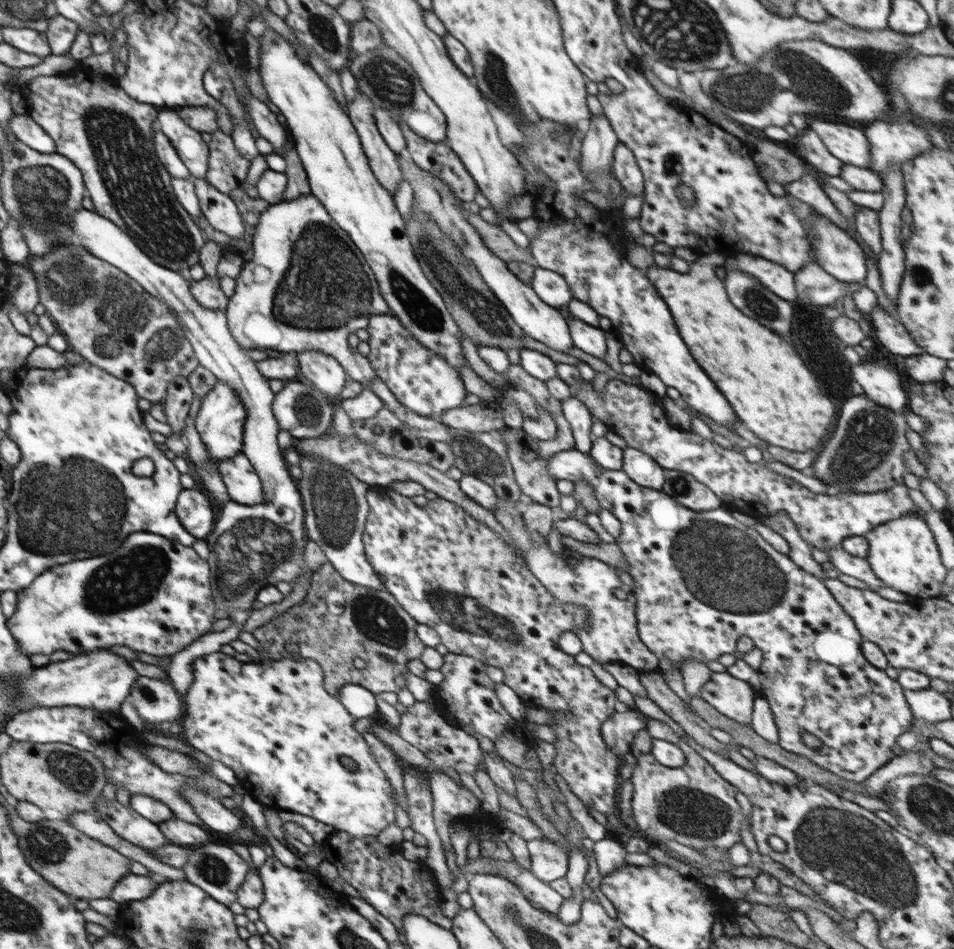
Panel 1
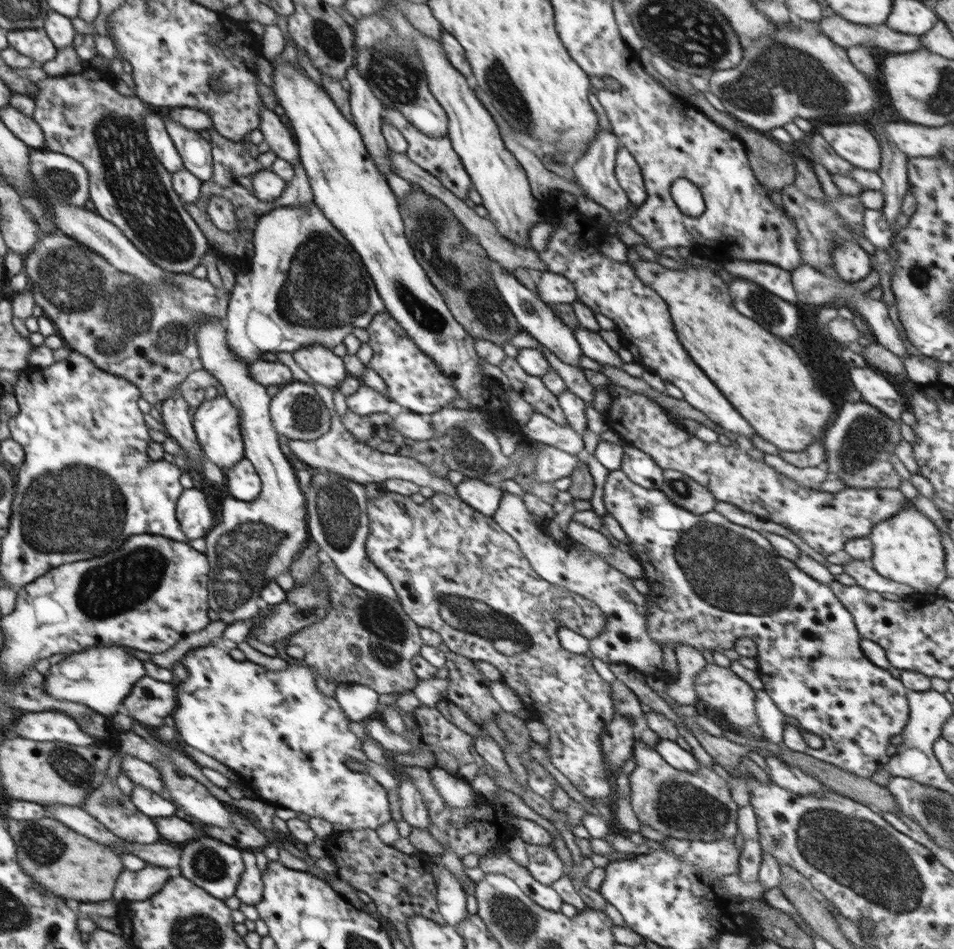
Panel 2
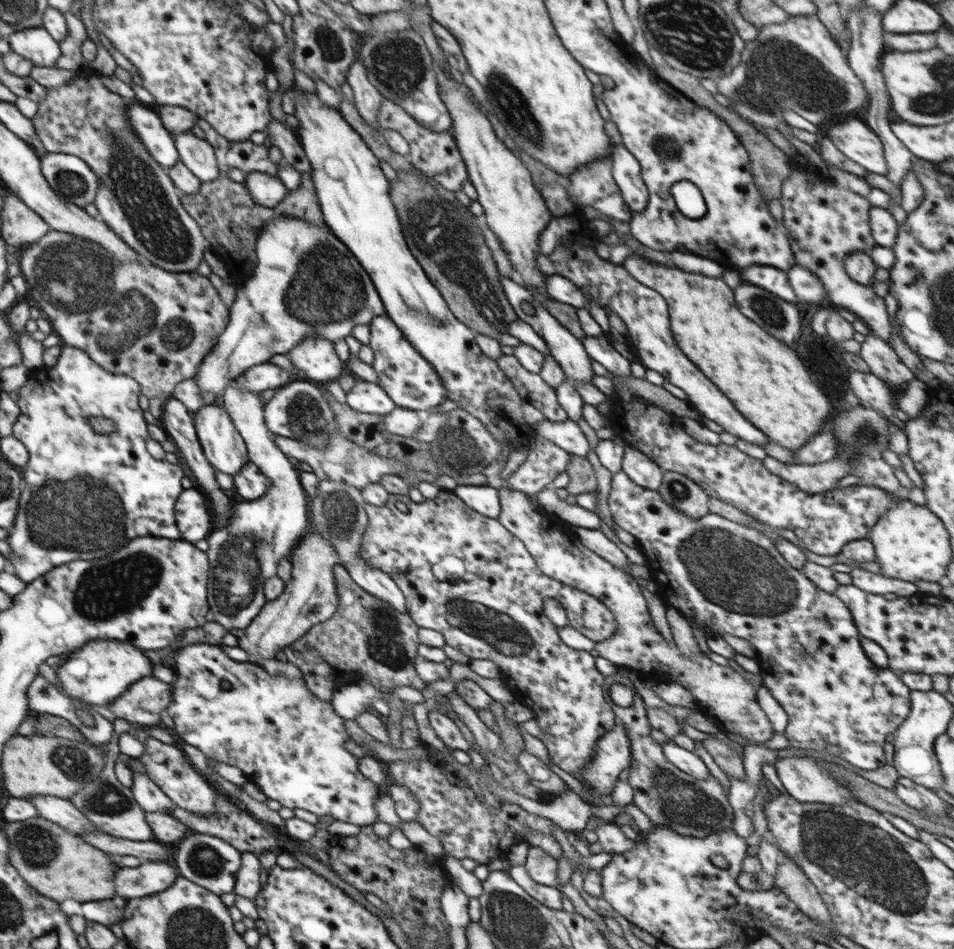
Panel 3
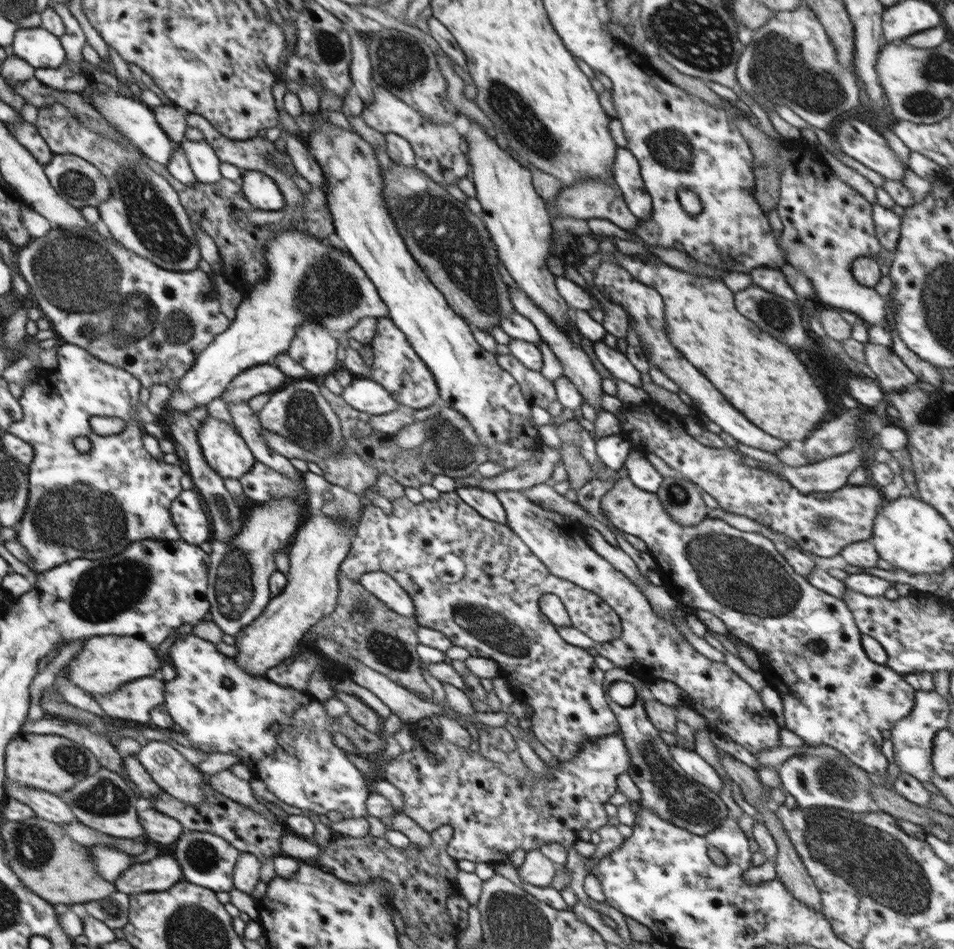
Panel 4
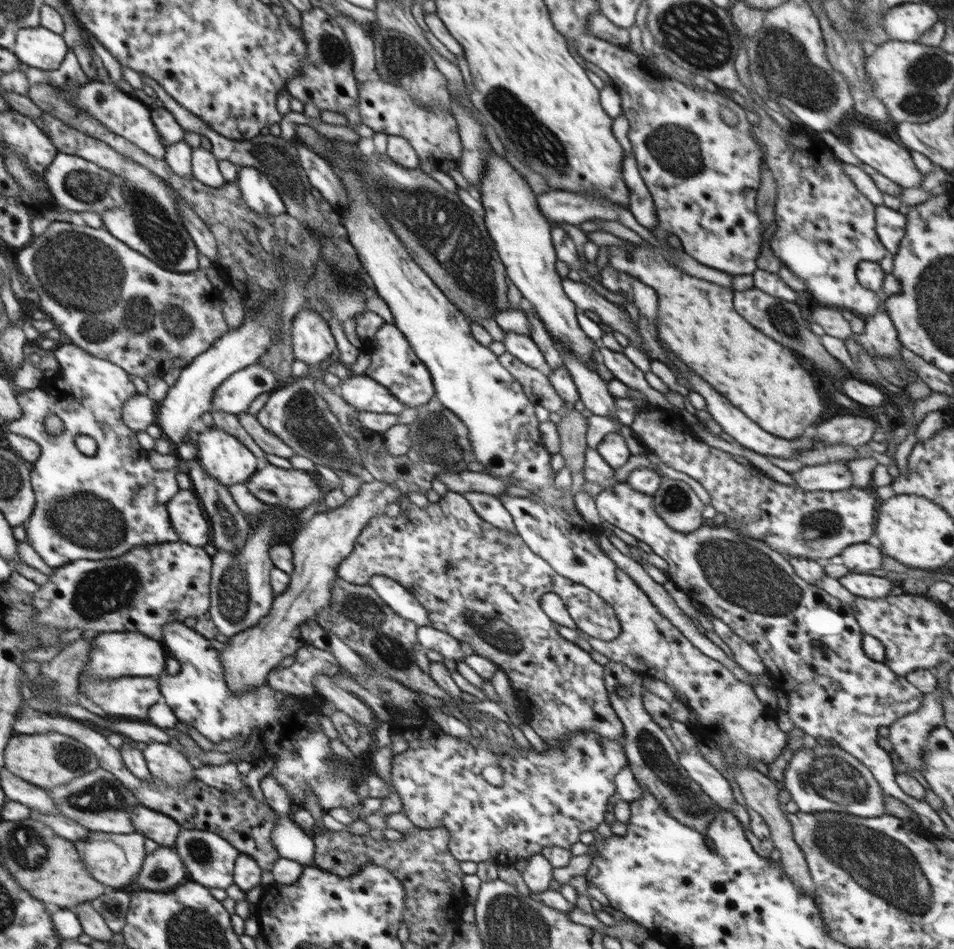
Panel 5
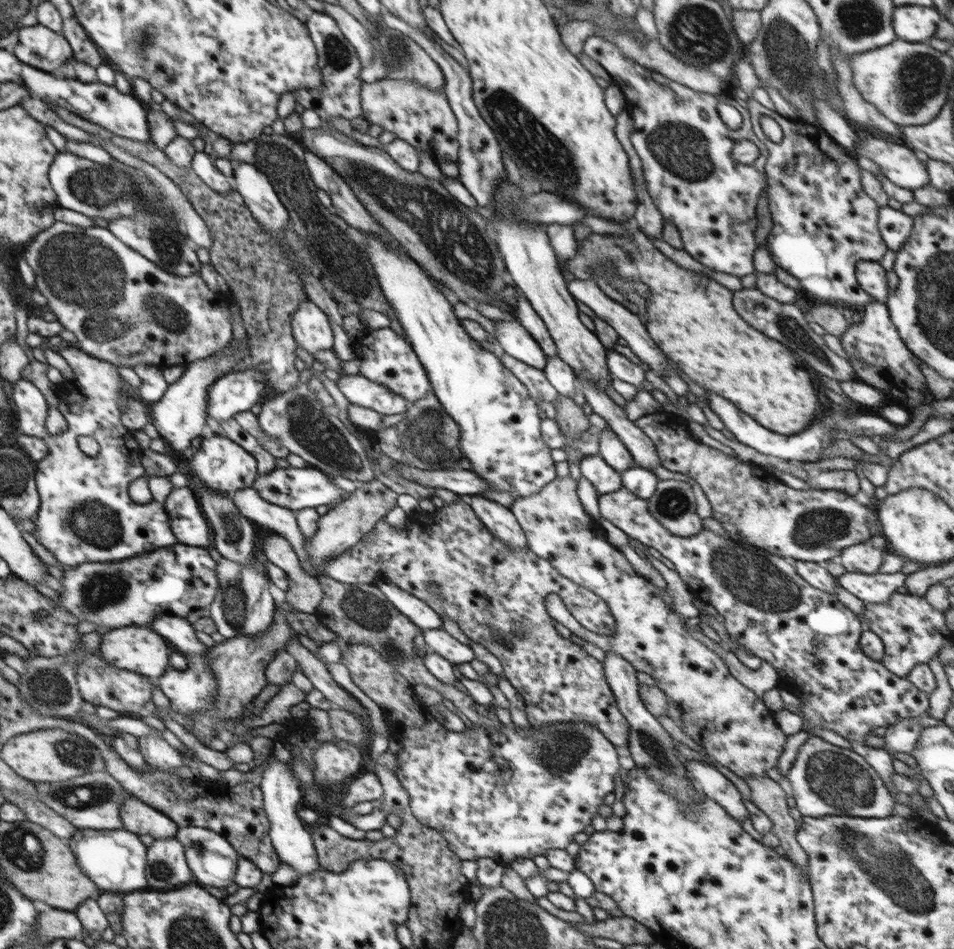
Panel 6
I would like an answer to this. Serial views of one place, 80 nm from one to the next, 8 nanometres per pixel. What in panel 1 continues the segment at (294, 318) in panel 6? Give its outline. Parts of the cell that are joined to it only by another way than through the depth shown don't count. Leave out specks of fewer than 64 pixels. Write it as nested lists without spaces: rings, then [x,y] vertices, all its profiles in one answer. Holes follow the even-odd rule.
[[[300,352],[296,358],[302,374],[318,391],[324,392],[333,403],[341,400],[340,391],[348,377],[336,358],[322,352]]]

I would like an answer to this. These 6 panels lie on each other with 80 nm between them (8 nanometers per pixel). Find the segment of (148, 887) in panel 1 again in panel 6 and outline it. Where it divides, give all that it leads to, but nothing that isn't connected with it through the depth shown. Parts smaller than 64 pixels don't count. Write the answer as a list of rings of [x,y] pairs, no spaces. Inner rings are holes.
[[[176,837],[154,839],[147,848],[145,873],[150,890],[168,891],[194,882],[184,848],[178,841]]]

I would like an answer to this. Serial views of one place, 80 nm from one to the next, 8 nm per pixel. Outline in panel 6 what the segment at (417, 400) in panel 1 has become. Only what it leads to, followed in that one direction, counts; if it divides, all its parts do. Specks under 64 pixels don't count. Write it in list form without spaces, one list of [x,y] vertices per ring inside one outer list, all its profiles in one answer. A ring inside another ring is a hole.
[[[390,327],[380,328],[379,330],[372,330],[369,333],[362,333],[352,344],[352,348],[355,349],[354,352],[356,352],[357,358],[360,359],[359,375],[390,389],[394,394],[403,396],[408,402],[412,403],[423,399],[427,395],[427,392],[432,390],[428,374],[424,371],[421,360],[417,357],[416,352],[414,352],[412,346],[402,333],[396,333]]]

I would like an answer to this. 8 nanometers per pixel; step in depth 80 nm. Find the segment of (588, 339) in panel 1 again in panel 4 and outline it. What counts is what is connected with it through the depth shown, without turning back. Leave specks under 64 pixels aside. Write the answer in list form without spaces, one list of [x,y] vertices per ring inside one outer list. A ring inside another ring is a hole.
[[[596,341],[593,347],[598,360],[611,375],[634,387],[642,385],[640,372],[630,363],[626,355],[608,347],[603,341]]]

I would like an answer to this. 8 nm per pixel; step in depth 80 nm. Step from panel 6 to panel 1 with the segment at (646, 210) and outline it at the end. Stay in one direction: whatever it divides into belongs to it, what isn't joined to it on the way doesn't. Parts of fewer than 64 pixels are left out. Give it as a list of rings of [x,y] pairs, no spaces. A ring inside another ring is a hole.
[[[619,142],[613,156],[613,174],[630,195],[640,196],[645,192],[643,174],[633,152]]]

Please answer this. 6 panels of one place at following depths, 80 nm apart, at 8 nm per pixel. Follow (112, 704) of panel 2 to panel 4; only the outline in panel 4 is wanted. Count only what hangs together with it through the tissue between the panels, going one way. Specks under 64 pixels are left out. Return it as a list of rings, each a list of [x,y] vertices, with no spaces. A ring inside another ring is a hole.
[[[91,636],[84,641],[83,649],[67,667],[67,678],[93,698],[121,687],[130,681],[155,676],[164,659],[156,655],[155,648],[140,637],[133,636]]]

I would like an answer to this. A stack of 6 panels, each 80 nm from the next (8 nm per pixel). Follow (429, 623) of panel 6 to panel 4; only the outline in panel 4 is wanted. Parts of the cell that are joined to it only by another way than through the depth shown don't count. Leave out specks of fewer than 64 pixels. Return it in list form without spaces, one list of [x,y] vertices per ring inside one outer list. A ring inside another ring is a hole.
[[[380,571],[367,572],[361,576],[359,583],[394,612],[415,619],[416,607],[412,597],[389,574]]]

